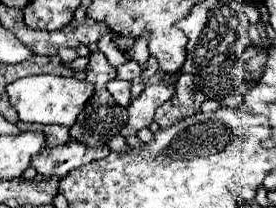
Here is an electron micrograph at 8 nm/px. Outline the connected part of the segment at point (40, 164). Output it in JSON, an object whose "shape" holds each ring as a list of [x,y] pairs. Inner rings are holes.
{"shape":[[[71,139],[69,143],[57,147],[45,145],[45,151],[31,159],[31,167],[37,169],[37,173],[41,175],[65,177],[75,167],[87,165],[93,159],[101,159],[105,155],[109,155],[109,147],[105,143],[101,143],[101,147],[85,147],[83,143]]]}

